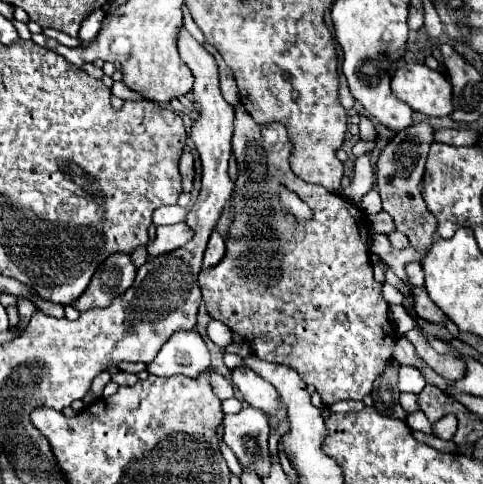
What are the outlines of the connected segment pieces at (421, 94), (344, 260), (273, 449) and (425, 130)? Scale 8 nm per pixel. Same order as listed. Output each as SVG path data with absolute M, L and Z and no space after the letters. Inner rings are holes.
M405 63L403 67L399 67L395 71L395 75L393 75L391 89L393 89L395 97L399 97L413 111L419 111L423 115L429 115L429 117L447 117L453 111L451 83L447 81L447 77L441 71L433 71L427 65L421 65L421 63Z
M243 105L235 107L235 133L233 133L233 153L237 157L237 169L239 169L239 177L235 181L235 189L233 189L233 197L231 197L231 209L235 209L235 217L233 217L233 225L227 229L227 253L225 257L211 269L203 269L199 273L199 287L203 291L203 301L207 307L207 313L211 315L211 319L217 319L221 323L225 323L233 333L241 335L241 339L249 345L249 349L265 359L265 361L275 361L275 363L285 363L291 365L301 379L307 385L313 385L317 389L317 393L321 395L323 405L333 405L337 401L343 399L363 399L365 395L371 393L373 389L373 381L383 373L385 365L391 359L391 349L393 349L393 341L397 339L397 333L389 321L389 307L387 301L383 299L383 283L377 283L373 277L373 263L369 259L369 229L367 229L367 215L359 209L357 205L353 205L351 201L343 199L337 193L331 193L319 185L311 185L305 183L303 179L295 177L295 173L289 167L289 155L291 155L291 143L287 137L287 129L279 123L269 123L265 127L255 125L253 117L245 111ZM279 185L285 185L287 189L291 189L295 195L299 195L307 207L311 209L311 221L295 221L295 217L291 217L291 213L283 213L283 209L279 209Z
M245 367L233 371L233 385L237 385L237 389L243 393L243 399L251 407L261 409L269 417L271 435L269 435L268 448L271 455L277 456L279 439L283 437L283 433L289 433L287 409L283 409L279 393L275 393L275 387L271 383L263 381L257 373Z
M427 123L407 127L387 143L387 147L381 151L375 165L377 191L383 201L383 211L387 211L393 217L395 229L405 233L409 237L411 247L415 247L421 255L431 251L431 245L435 243L435 233L437 233L435 215L427 209L421 197L421 181L423 181L425 161L427 161L431 143L433 143L433 129Z

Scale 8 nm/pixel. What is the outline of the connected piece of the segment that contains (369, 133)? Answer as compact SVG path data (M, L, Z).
M359 113L359 117L361 117L361 121L359 121L359 137L361 139L365 139L365 141L369 141L369 139L373 139L375 137L375 127L373 127L373 123L363 115L363 113Z

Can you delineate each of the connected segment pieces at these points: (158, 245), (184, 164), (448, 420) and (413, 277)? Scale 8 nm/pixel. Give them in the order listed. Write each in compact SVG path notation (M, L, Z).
M175 223L169 227L157 227L157 235L155 241L151 241L147 245L147 253L149 259L155 259L163 253L175 251L179 247L183 247L187 241L193 239L193 231L187 227L187 223Z
M183 153L179 161L179 171L183 177L183 193L189 193L193 187L193 155L191 153Z
M445 415L439 421L435 421L431 427L433 427L433 433L439 439L453 439L453 435L457 431L457 417L455 415Z
M413 261L413 263L407 263L405 265L405 271L407 271L407 277L413 285L421 285L423 283L423 269L421 269L421 263L419 261Z

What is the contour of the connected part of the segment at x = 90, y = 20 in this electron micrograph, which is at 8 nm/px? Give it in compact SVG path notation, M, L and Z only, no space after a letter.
M99 9L99 11L91 13L91 15L83 21L83 25L81 25L81 29L79 29L79 39L81 39L81 41L85 41L85 43L93 41L93 39L97 37L99 29L101 29L103 19L105 19L105 11L101 11L101 9Z

